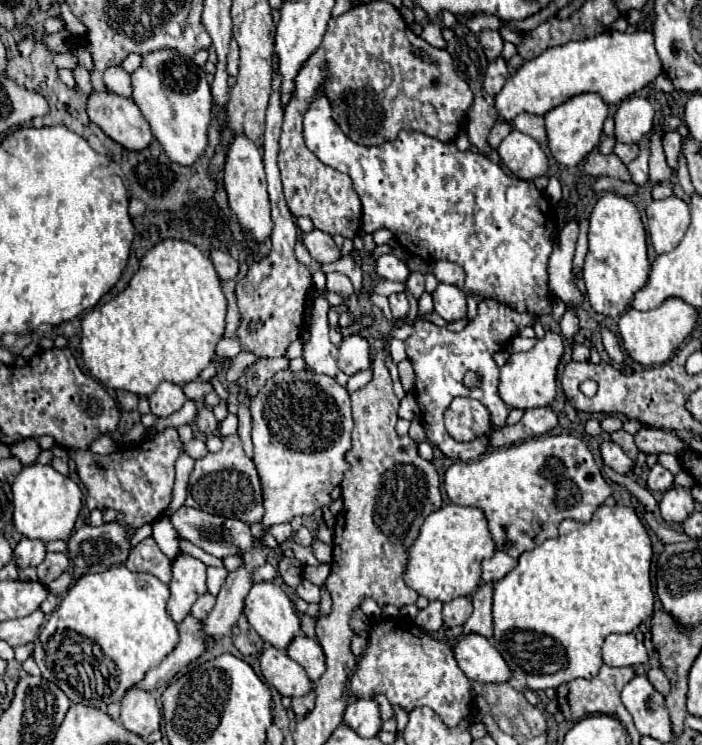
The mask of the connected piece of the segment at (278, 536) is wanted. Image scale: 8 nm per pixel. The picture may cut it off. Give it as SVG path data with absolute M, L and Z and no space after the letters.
M275 524L275 526L269 526L267 532L273 534L277 542L285 542L291 536L291 524Z

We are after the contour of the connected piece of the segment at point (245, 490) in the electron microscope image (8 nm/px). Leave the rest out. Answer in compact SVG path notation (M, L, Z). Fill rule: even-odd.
M227 436L223 440L223 450L215 454L207 454L195 462L195 468L187 486L187 502L185 506L199 508L209 514L219 514L225 518L239 518L247 524L257 524L263 518L263 490L259 482L259 474L253 462L245 456L241 438Z

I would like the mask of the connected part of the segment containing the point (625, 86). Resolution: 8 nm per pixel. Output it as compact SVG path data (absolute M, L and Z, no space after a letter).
M611 30L595 38L555 46L539 54L539 58L527 60L495 96L495 106L503 120L513 120L521 112L543 116L551 108L585 92L595 92L605 104L617 106L627 96L641 92L659 74L661 60L653 46L653 32L637 30L629 34Z

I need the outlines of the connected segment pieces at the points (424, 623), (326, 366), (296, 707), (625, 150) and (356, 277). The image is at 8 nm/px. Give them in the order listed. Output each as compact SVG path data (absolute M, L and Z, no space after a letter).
M433 600L429 602L429 606L425 610L419 610L417 618L415 618L415 624L419 628L423 628L425 632L435 632L443 626L443 620L441 620L441 608L443 608L443 602L439 600Z
M317 292L313 300L313 314L311 314L311 338L303 344L303 360L309 370L317 374L335 376L337 368L337 346L329 340L329 324L327 324L329 304L321 292Z
M313 690L301 698L293 698L293 712L297 714L297 718L303 718L307 712L313 710L313 706L315 706L315 692Z
M617 142L617 146L615 146L615 150L613 150L625 164L629 164L633 158L637 158L639 156L639 146L637 144L621 144L621 142Z
M349 254L337 262L331 262L331 264L323 264L323 272L329 274L329 272L343 272L351 278L353 286L355 286L355 296L359 298L361 294L361 268L349 258Z

